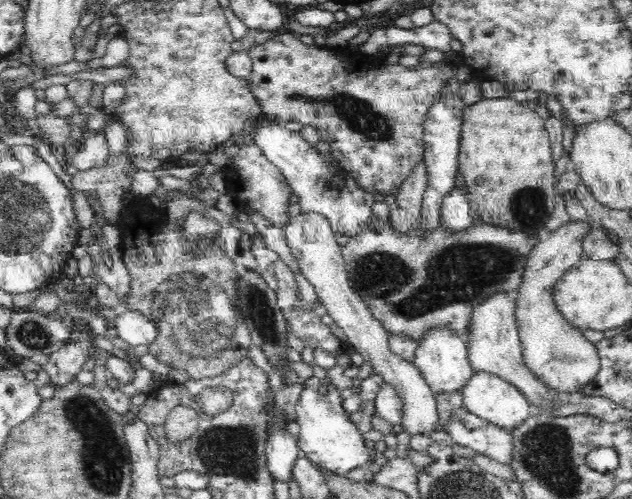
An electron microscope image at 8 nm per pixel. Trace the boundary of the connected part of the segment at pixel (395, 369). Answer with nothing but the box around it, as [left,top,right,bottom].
[283,211,438,437]

